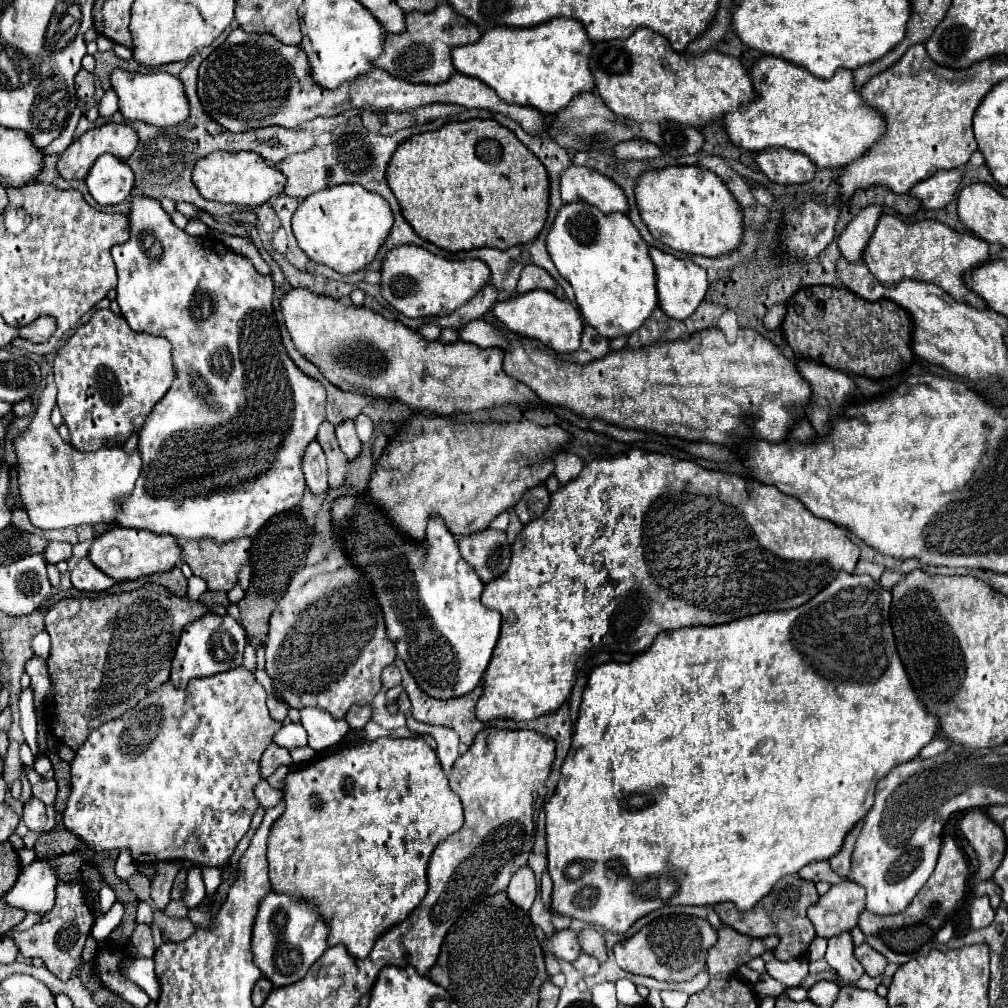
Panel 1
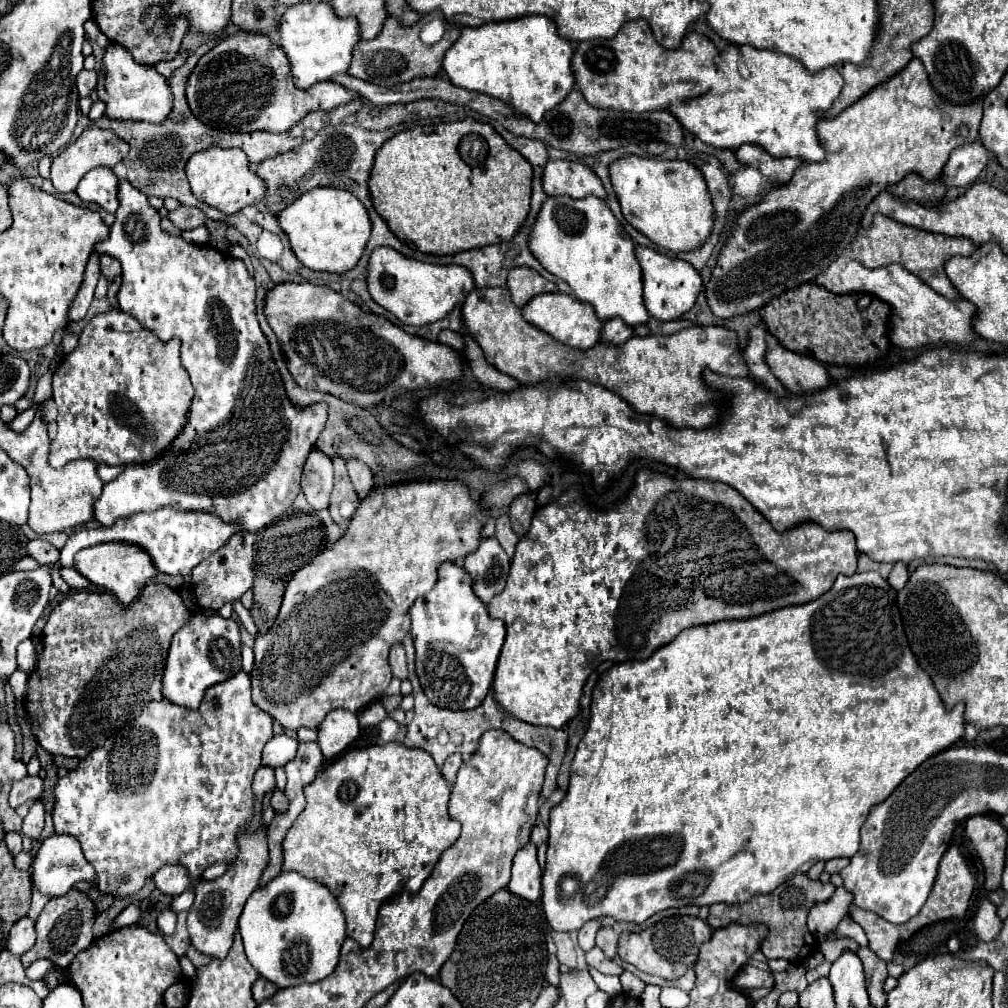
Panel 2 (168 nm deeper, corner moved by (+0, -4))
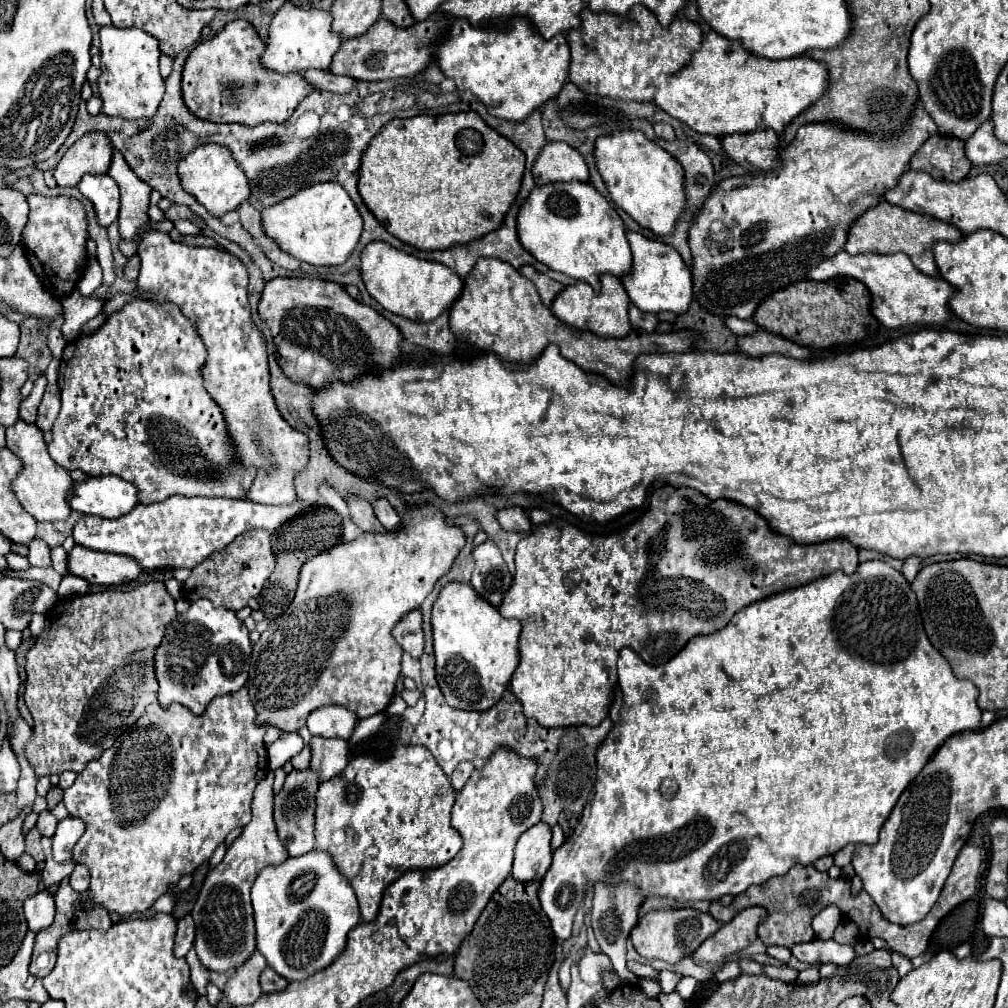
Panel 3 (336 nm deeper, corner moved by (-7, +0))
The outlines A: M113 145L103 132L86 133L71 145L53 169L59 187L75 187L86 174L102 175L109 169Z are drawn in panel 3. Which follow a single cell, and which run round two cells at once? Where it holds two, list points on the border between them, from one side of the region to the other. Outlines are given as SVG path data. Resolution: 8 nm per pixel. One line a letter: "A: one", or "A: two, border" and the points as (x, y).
A: one

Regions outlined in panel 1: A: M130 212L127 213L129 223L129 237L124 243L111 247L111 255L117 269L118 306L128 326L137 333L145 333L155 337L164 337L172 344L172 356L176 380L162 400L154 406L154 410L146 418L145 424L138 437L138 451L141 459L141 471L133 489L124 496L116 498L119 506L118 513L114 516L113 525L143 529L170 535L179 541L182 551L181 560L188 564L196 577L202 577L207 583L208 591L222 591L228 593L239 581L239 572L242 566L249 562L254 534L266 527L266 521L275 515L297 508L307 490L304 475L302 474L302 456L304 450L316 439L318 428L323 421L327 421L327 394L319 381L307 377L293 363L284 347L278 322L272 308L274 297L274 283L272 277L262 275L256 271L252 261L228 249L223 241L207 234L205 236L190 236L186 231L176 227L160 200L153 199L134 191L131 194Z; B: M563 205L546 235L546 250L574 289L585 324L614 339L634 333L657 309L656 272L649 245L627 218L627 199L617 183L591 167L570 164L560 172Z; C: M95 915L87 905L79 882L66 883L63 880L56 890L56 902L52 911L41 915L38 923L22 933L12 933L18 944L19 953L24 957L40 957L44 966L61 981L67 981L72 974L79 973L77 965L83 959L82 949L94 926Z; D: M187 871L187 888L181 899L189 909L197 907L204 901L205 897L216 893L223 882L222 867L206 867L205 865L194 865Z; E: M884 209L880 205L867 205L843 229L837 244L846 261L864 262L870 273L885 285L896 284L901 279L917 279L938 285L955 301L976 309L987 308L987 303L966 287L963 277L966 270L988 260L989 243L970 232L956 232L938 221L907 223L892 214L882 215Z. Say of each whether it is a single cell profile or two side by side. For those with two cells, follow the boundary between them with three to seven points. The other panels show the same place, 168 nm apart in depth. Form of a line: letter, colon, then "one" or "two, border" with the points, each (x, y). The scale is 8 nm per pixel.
A: two, border (250, 538), (232, 538), (220, 542), (208, 535), (201, 535), (197, 539), (179, 539)
B: two, border (563, 203), (580, 199), (597, 206), (607, 213), (611, 211), (624, 213)
C: one
D: two, border (193, 867), (197, 866), (201, 870), (201, 878), (207, 895)
E: two, border (882, 215), (877, 220), (865, 244), (861, 255), (862, 261)

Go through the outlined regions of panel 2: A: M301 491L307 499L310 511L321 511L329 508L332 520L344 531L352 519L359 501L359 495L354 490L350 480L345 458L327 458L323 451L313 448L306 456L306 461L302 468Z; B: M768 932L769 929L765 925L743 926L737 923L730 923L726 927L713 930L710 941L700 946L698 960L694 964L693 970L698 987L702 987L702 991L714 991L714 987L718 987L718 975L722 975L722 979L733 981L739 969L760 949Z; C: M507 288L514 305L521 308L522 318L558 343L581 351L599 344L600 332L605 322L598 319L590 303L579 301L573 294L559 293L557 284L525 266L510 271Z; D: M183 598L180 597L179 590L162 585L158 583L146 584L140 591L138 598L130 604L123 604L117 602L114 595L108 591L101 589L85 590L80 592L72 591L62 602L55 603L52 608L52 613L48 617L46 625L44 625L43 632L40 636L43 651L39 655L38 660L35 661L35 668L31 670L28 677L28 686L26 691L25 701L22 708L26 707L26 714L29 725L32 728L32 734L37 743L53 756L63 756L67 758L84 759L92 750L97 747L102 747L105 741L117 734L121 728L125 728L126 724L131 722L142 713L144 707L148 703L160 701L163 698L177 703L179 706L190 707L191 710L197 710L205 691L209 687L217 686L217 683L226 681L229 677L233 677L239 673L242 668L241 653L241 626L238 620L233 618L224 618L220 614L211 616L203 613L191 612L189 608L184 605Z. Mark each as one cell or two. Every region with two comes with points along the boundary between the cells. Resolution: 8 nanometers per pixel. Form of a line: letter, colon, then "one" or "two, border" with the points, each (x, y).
A: two, border (331, 458), (332, 489), (328, 499), (329, 507)
B: one
C: two, border (557, 292), (537, 294), (520, 307)
D: two, border (193, 613), (190, 619), (171, 637), (169, 642), (161, 678), (161, 693), (163, 697)

